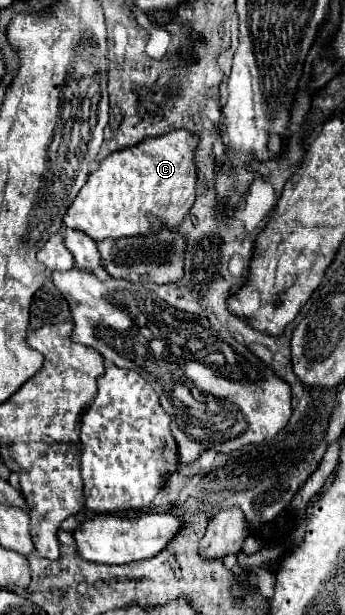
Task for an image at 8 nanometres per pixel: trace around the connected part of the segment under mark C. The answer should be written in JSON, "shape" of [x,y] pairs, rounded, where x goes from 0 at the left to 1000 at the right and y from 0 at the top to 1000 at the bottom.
{"shape":[[[513,210],[322,249],[258,281],[252,298],[183,353],[188,366],[241,376],[281,395],[316,385],[426,385],[426,379],[455,379],[472,369],[519,372],[565,327],[565,239],[571,226]]]}

